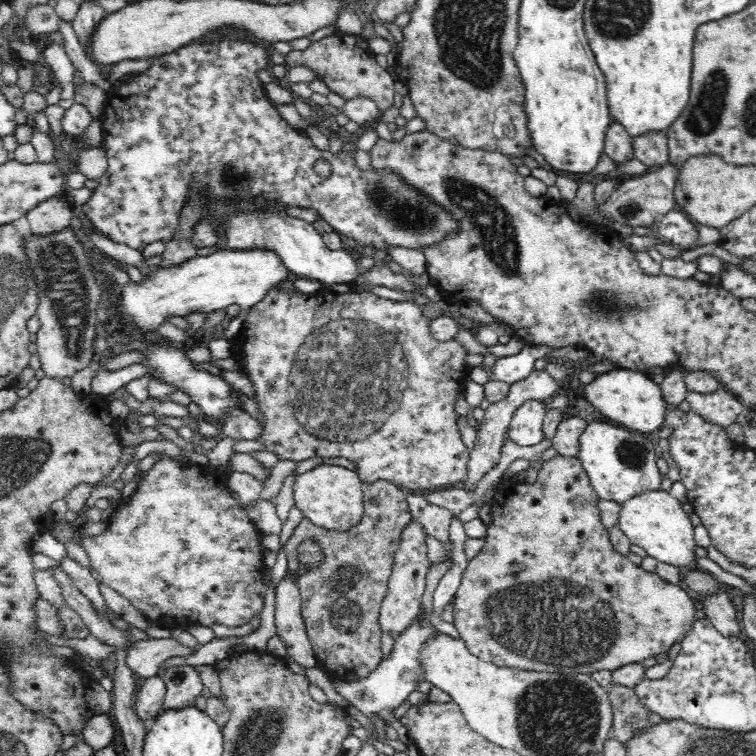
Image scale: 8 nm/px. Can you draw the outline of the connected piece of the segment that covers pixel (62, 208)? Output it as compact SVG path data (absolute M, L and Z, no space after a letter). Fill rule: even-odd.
M62 195L54 196L40 202L38 206L26 212L30 232L34 236L46 236L60 232L73 224L74 209L68 205Z

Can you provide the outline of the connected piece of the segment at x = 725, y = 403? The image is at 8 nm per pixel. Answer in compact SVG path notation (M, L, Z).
M725 390L710 392L710 394L689 391L685 400L698 416L723 428L737 422L738 414L744 408L736 396L726 393Z

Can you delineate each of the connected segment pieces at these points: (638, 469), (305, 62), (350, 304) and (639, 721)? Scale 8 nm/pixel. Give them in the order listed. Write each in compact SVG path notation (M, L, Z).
M592 421L580 436L578 460L590 479L594 492L602 500L622 504L646 490L661 490L665 478L661 459L656 457L652 441L638 431L617 426L609 421Z
M336 33L312 43L307 50L294 50L284 58L287 67L306 66L312 69L318 80L326 83L332 93L340 95L346 101L368 98L384 112L394 106L395 81L388 71L378 64L375 56L362 36Z
M279 286L278 288L274 288L274 290L270 290L270 292L268 292L260 302L258 302L258 304L254 304L254 306L250 307L250 314L243 324L239 338L232 341L233 357L240 358L243 360L245 366L247 366L247 370L244 370L243 372L249 377L253 384L253 389L257 393L257 402L261 410L261 415L263 416L263 422L265 422L262 424L259 423L260 427L262 427L262 432L258 434L258 438L256 438L256 440L263 444L266 450L274 452L274 454L278 456L279 460L293 460L294 462L300 462L300 460L308 460L312 457L316 458L319 456L322 458L342 458L342 462L356 462L356 472L359 474L364 485L378 480L388 480L396 485L402 484L402 486L406 486L406 488L420 488L420 490L426 490L426 488L438 488L438 486L449 488L452 487L452 484L456 484L456 482L465 481L470 458L468 452L470 449L465 445L465 442L462 440L462 435L460 435L460 429L458 429L459 415L454 409L454 404L456 404L458 394L463 394L464 386L467 381L466 374L468 374L468 370L470 369L470 366L466 363L468 350L460 342L456 341L456 339L446 342L436 340L436 338L430 334L430 322L431 321L424 316L422 306L417 304L415 301L394 301L384 299L370 291L350 291L349 293L343 294L328 294L326 291L321 291L318 294L315 293L310 295L302 293L299 290L297 293L288 293L288 291L282 291Z
M613 683L613 687L608 691L608 698L613 714L612 736L616 740L624 744L634 734L653 726L647 716L651 710L642 704L634 689Z

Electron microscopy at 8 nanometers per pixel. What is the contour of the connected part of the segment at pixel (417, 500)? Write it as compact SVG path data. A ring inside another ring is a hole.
M406 493L412 519L420 524L426 534L446 544L449 540L449 527L454 516L442 506L430 504L425 495Z

